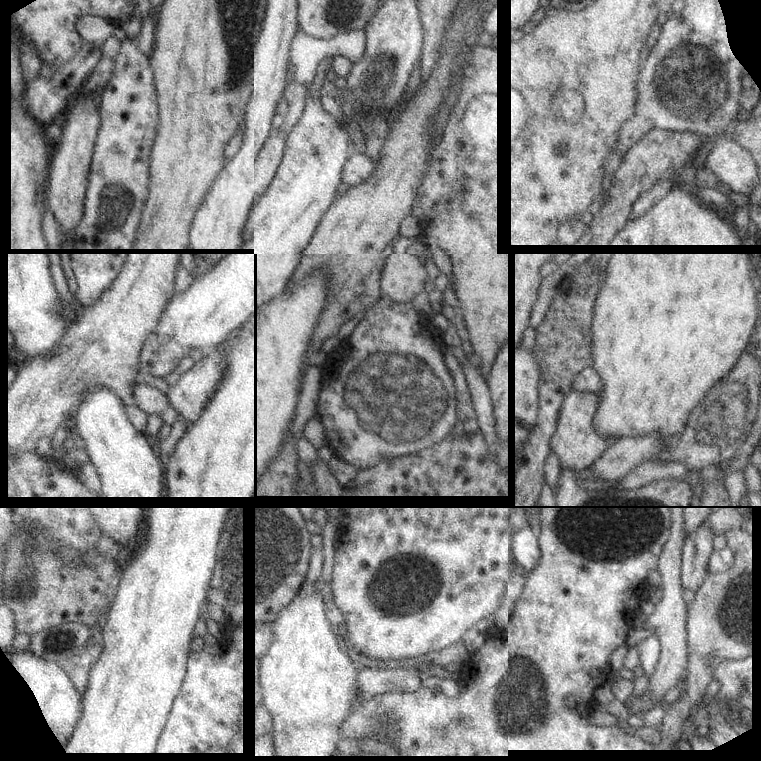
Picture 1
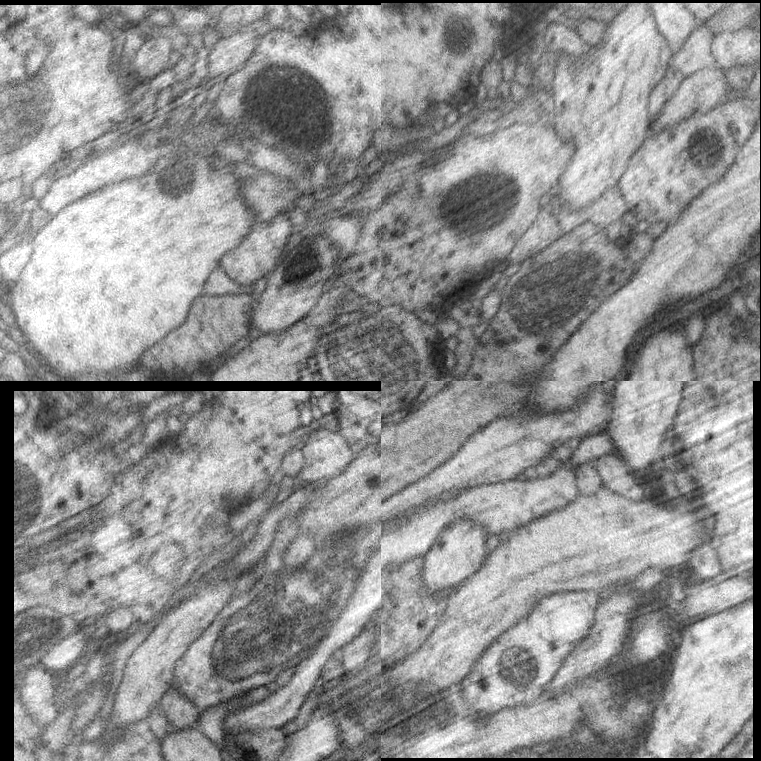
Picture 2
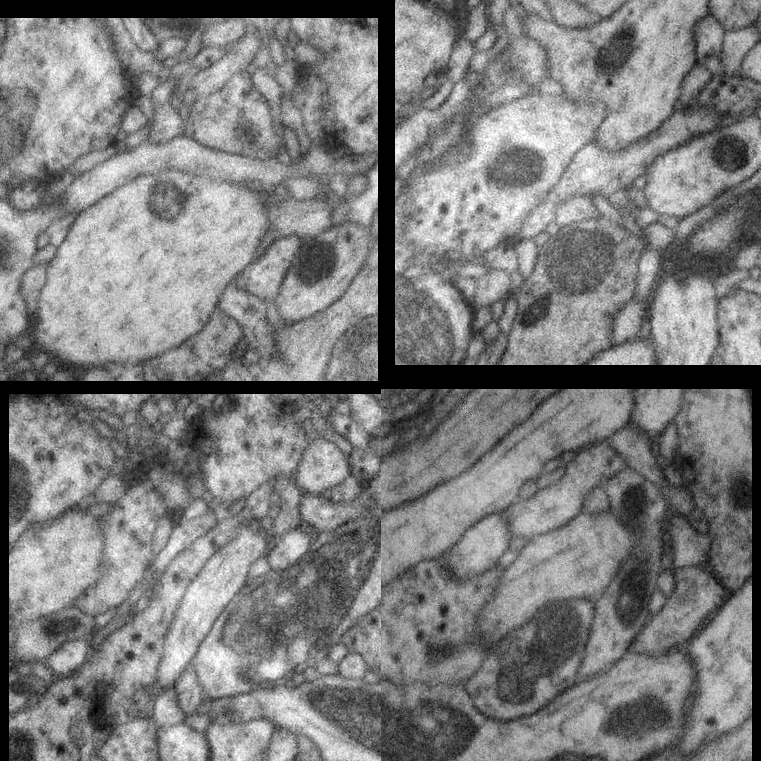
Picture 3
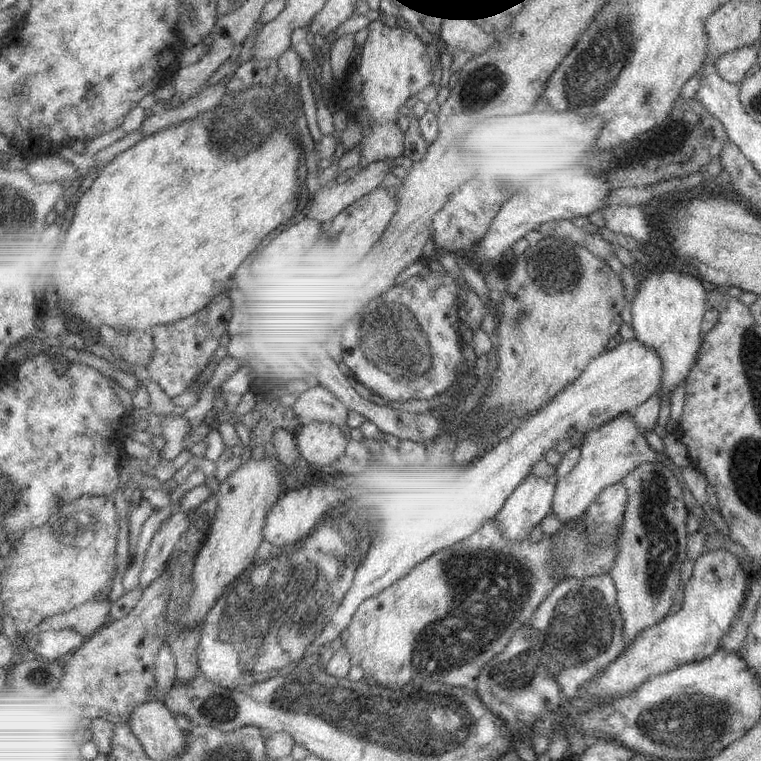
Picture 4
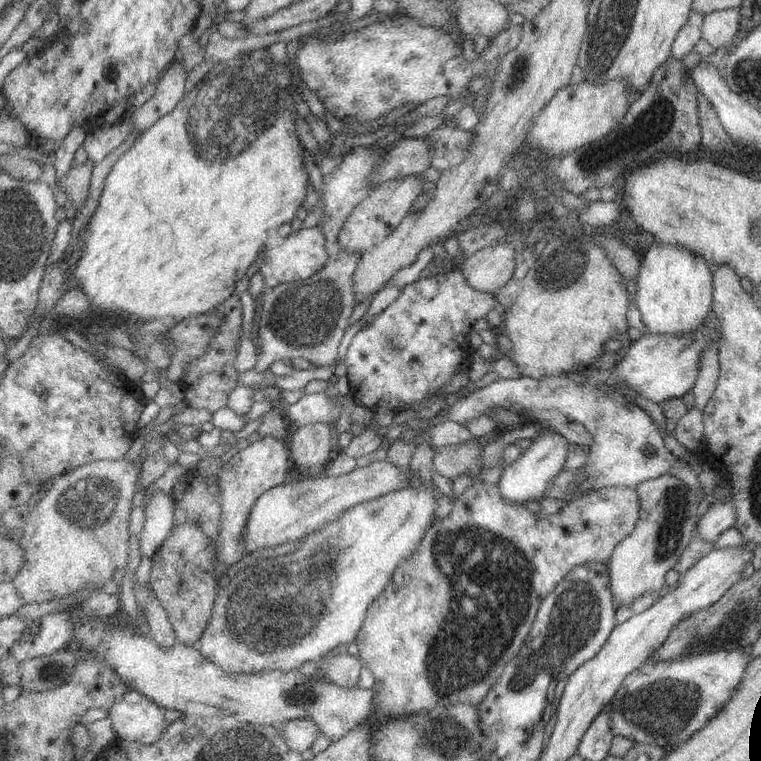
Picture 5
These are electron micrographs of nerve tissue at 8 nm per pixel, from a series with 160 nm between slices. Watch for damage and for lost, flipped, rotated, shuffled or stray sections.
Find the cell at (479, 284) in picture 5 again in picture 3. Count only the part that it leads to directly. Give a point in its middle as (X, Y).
(594, 172)

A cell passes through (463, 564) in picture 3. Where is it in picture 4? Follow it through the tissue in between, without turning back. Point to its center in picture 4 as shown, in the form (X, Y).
(531, 501)

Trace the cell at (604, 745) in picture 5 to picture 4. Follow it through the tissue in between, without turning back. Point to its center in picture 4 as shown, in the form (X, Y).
(607, 757)

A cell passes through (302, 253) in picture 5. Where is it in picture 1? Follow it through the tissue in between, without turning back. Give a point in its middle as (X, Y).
(577, 445)

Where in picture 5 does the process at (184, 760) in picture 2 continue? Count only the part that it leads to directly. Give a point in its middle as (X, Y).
(137, 720)

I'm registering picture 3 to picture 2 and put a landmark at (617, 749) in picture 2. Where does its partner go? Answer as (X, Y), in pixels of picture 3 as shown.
(617, 758)

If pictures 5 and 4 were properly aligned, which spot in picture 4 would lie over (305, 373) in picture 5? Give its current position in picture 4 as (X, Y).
(308, 370)

